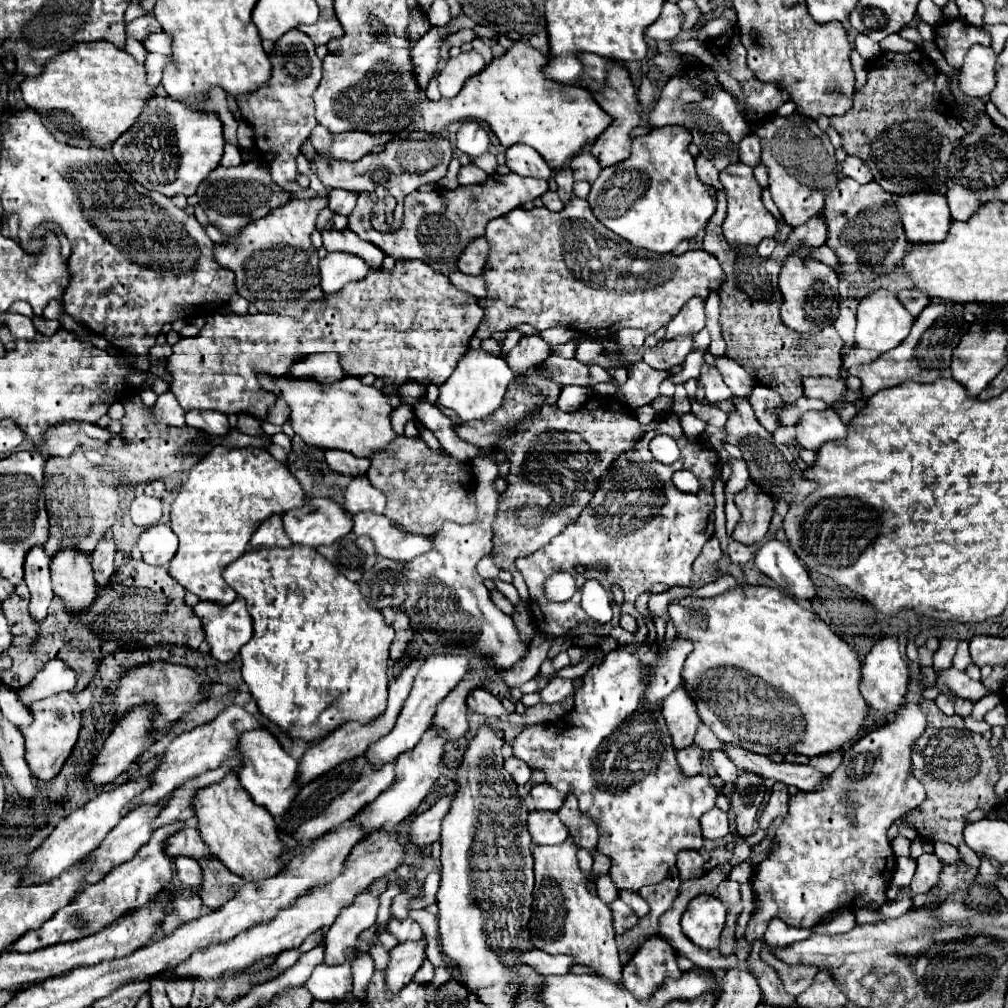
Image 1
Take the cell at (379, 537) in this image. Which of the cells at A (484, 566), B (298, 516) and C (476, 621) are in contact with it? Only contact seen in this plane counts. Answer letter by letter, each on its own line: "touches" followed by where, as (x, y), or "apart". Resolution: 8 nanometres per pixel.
A: apart
B: touches (352, 522)
C: touches (425, 552)

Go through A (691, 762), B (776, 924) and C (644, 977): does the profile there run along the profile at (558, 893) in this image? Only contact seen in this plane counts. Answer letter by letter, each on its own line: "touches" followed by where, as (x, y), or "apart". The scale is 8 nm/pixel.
A: apart
B: apart
C: touches (620, 973)

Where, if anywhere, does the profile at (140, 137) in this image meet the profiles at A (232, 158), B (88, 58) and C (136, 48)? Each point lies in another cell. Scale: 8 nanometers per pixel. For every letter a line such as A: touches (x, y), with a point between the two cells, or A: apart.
A: touches (222, 153)
B: touches (133, 124)
C: apart

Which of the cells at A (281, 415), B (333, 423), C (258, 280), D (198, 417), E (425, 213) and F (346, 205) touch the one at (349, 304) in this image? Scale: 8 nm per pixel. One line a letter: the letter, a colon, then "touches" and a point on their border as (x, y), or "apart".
A: touches (271, 408)
B: touches (268, 389)
C: touches (311, 304)
D: touches (207, 409)
E: touches (427, 265)
F: apart

